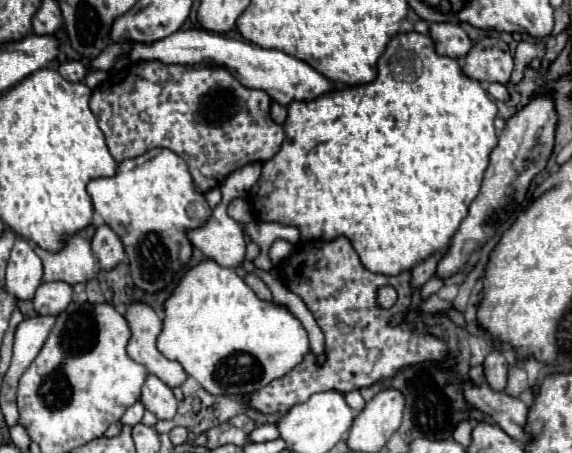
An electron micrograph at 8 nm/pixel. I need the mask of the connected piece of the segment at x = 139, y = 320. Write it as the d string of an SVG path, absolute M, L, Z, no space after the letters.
M131 302L127 306L125 318L131 328L127 354L137 364L145 366L149 374L161 378L167 386L181 386L181 382L187 378L185 370L179 362L167 360L155 346L155 340L161 332L161 318L157 316L157 312L145 302Z

